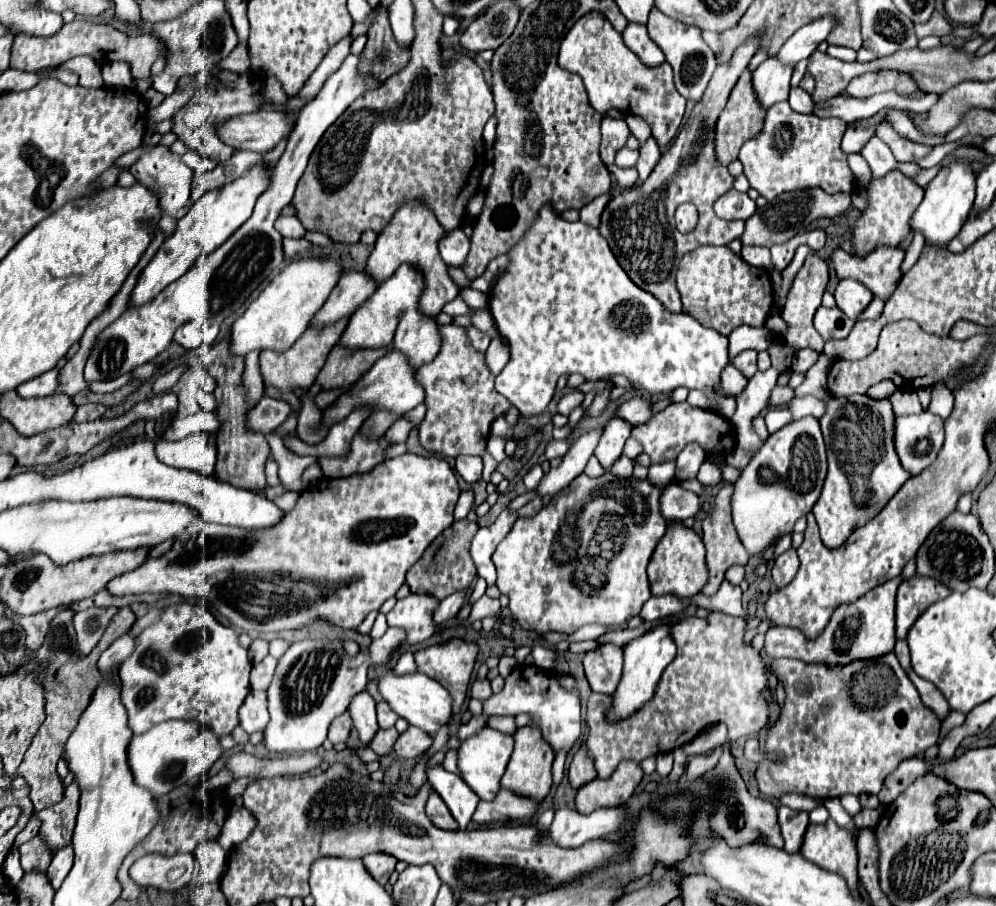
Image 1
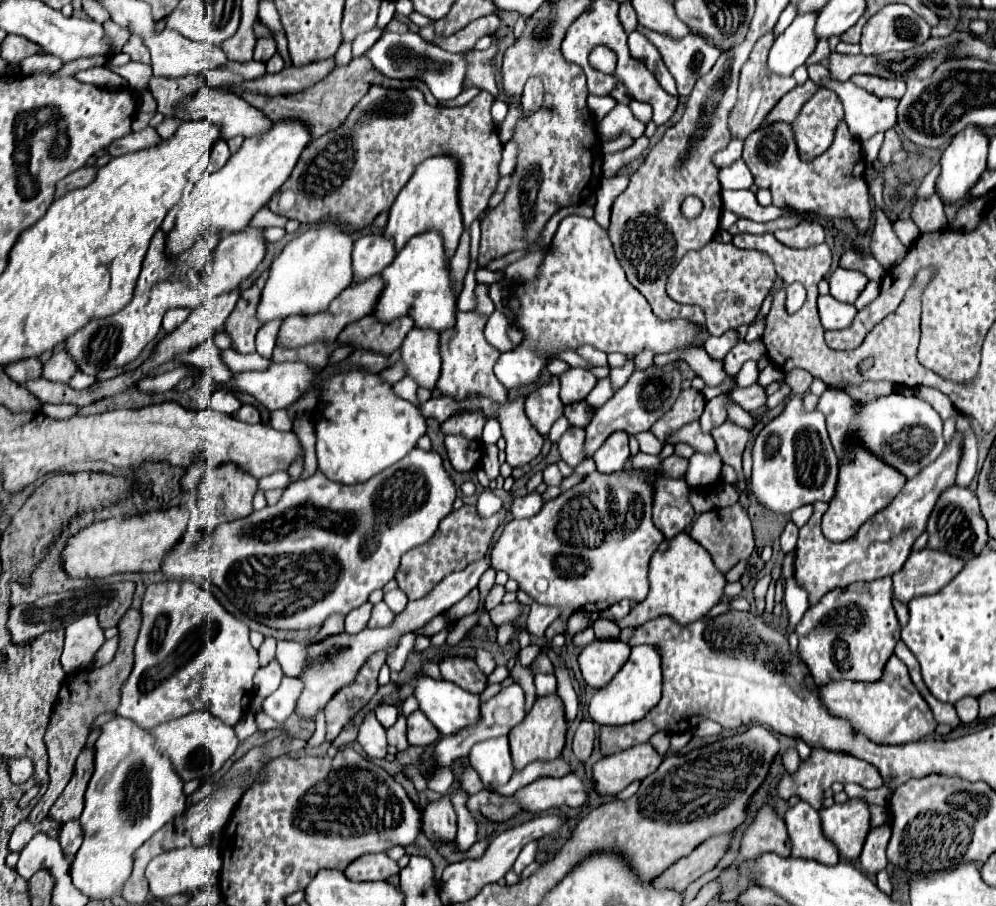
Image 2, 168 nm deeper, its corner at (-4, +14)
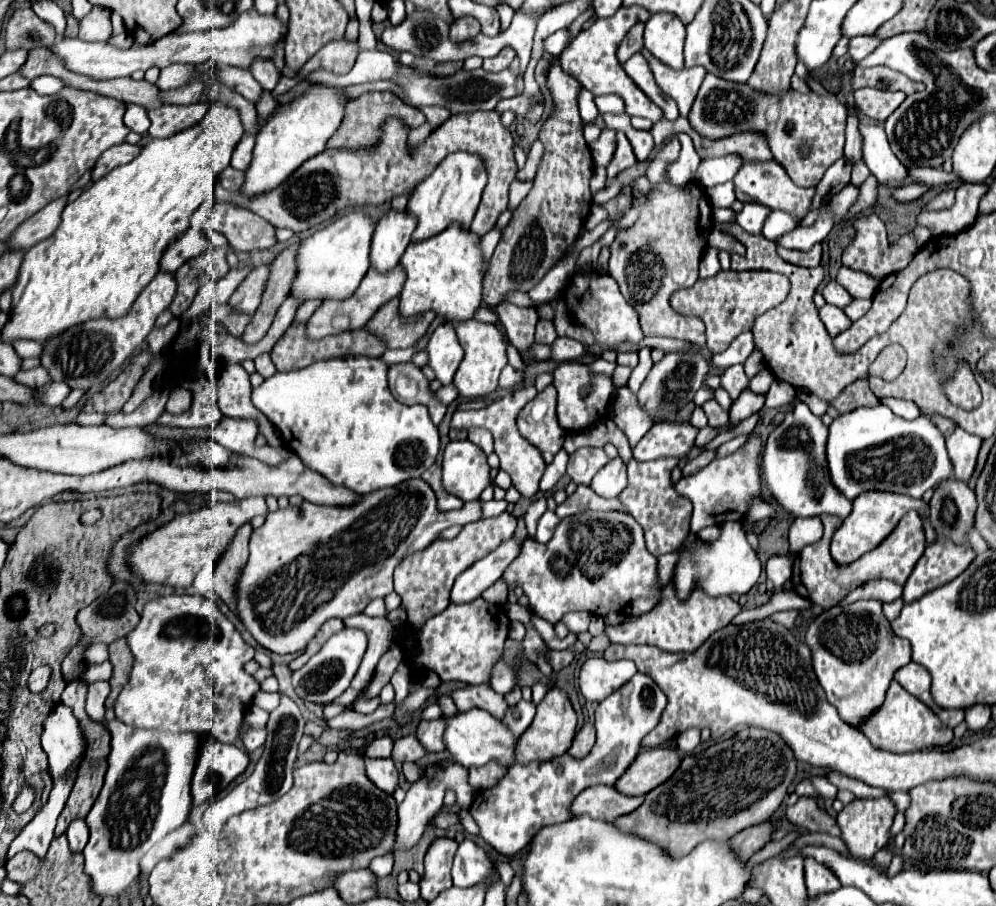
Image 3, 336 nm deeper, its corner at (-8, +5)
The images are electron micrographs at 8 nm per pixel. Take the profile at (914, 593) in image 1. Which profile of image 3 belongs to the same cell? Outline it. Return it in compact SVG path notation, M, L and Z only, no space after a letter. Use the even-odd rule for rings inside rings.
M942 539L928 545L912 575L904 583L904 603L912 603L926 593L950 583L972 563L974 557L976 553L970 545L950 545L950 541Z

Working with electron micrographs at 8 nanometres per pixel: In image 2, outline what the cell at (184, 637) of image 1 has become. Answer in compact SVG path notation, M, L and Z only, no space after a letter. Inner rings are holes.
M178 580L150 584L144 592L140 612L142 624L134 648L134 670L122 688L122 698L116 712L134 720L146 730L196 710L208 710L224 724L234 726L250 706L250 700L254 696L252 678L260 668L258 652L248 640L248 626L240 618L224 610L210 590L204 590L192 582Z

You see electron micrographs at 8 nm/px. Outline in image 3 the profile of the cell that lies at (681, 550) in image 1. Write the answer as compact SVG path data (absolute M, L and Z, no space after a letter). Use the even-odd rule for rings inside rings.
M670 581L664 585L662 601L654 609L650 609L644 615L632 617L620 625L606 625L604 633L610 637L612 643L622 643L622 645L646 643L672 653L682 653L682 651L690 653L692 649L698 649L698 645L702 645L702 641L710 637L710 633L726 627L726 623L730 623L732 617L738 613L740 613L740 605L732 597L708 597L698 587L690 593L688 599L678 599L676 589Z

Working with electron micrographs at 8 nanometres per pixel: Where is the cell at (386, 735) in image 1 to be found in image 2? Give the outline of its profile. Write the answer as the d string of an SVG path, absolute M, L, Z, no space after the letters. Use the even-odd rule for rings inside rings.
M400 716L398 722L386 732L386 736L388 736L388 744L390 746L396 746L400 752L406 750L410 746L408 740L406 740L406 718Z

